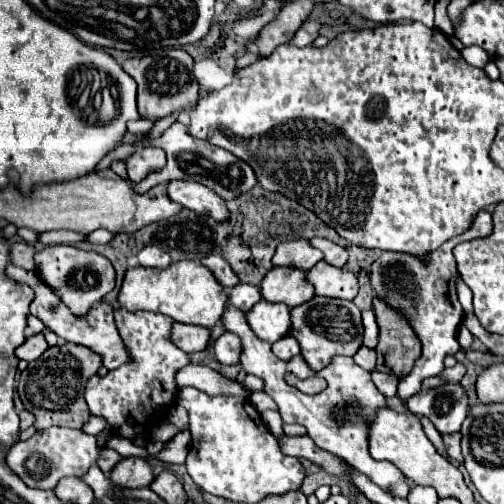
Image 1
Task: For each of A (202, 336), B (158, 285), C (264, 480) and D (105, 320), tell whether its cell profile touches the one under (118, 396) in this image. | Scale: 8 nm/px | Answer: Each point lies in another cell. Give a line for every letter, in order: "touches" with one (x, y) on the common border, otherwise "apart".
A: touches (175, 343)
B: touches (149, 311)
C: touches (176, 395)
D: touches (121, 340)

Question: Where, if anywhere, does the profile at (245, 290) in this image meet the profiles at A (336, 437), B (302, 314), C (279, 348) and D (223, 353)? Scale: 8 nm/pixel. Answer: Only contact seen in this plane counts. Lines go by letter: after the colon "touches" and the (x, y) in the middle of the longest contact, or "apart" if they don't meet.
A: touches (236, 307)
B: apart
C: apart
D: apart

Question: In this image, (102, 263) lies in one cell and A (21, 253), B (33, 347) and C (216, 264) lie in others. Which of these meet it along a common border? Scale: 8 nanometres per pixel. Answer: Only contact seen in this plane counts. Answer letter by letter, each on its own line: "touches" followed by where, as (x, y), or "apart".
A: touches (34, 259)
B: apart
C: apart

